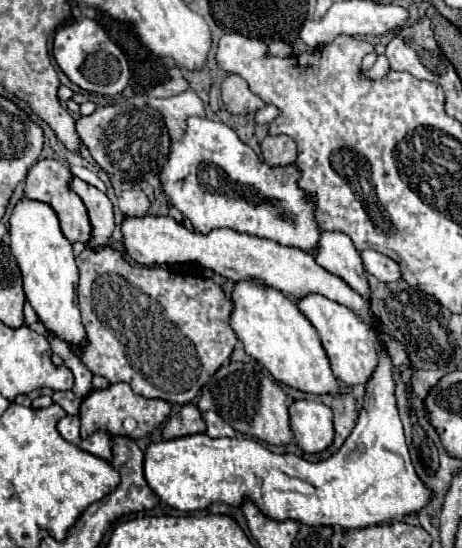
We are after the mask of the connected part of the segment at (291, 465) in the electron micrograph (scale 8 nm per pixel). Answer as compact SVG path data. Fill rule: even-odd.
M382 344L378 350L378 366L364 388L366 394L360 418L344 446L328 460L312 464L296 454L272 454L266 446L250 438L210 438L206 434L190 434L174 440L150 442L144 450L144 478L152 492L160 498L160 502L182 512L204 510L212 502L240 506L244 498L250 498L268 518L292 518L308 526L338 524L342 528L366 528L374 524L400 522L402 518L416 514L424 506L428 506L432 490L420 480L420 476L414 470L394 396L394 366Z

